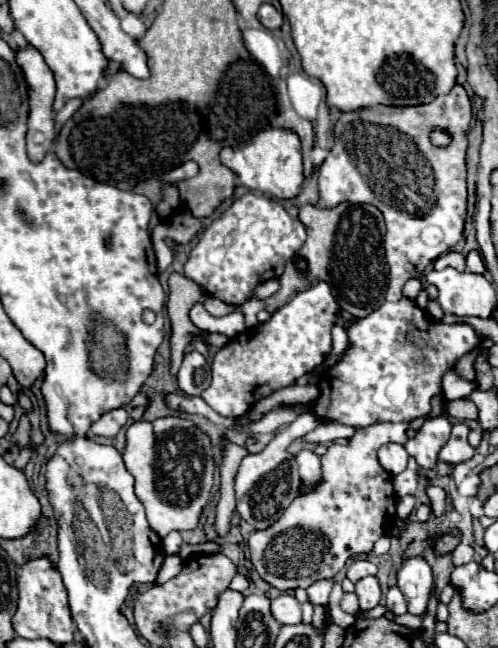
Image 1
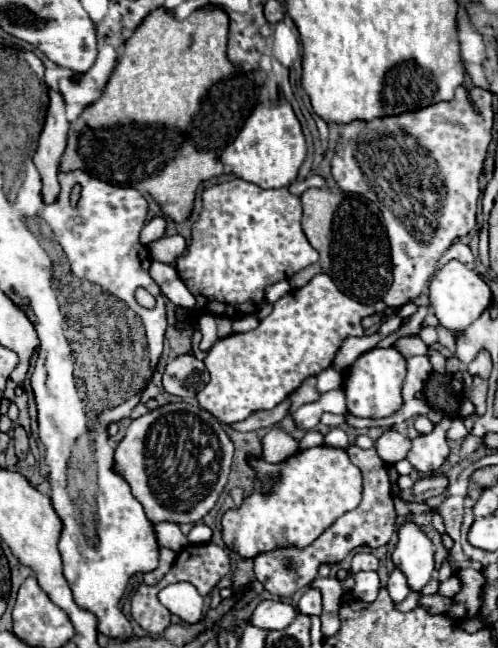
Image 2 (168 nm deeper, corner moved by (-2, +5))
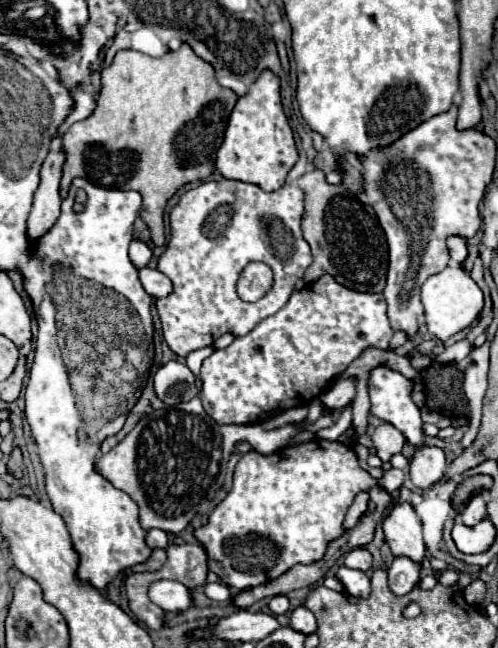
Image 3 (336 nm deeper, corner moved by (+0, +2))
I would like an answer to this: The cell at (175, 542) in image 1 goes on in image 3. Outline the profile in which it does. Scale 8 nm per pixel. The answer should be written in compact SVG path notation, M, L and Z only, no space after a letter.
M152 528L148 530L146 534L146 544L150 548L166 548L168 546L168 534L164 530L158 530L158 528Z

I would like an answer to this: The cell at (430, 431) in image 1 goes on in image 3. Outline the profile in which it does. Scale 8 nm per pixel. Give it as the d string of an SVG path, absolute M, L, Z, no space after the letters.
M418 448L414 454L414 460L410 462L410 480L416 488L428 490L434 484L440 482L440 478L446 472L446 458L440 448Z

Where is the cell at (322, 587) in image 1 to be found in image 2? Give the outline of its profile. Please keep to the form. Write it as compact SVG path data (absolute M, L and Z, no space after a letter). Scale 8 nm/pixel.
M310 587L300 603L298 603L298 611L304 613L304 615L320 615L322 613L322 595L320 595L320 589L316 587Z

